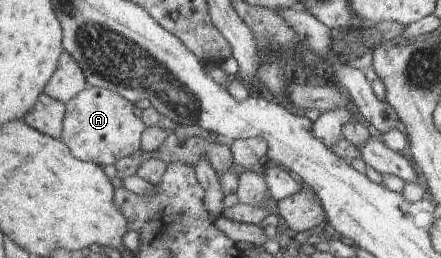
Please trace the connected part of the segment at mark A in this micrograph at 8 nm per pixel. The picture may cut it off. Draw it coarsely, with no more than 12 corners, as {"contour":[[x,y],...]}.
{"contour":[[89,85],[67,104],[61,139],[115,165],[148,127],[120,93]]}

